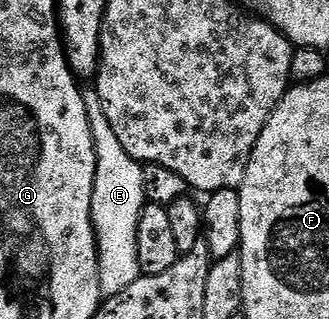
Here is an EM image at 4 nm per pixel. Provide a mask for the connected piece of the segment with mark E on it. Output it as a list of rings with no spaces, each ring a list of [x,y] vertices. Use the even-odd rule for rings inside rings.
[[[86,85],[81,91],[96,150],[92,227],[96,231],[96,256],[100,259],[100,293],[107,297],[122,293],[122,289],[134,285],[134,281],[142,277],[138,257],[138,221],[146,202],[142,183],[144,168],[137,159],[130,157],[130,153],[126,153],[126,149],[122,149],[122,141],[118,141],[114,129],[110,129],[110,121],[106,121],[102,113],[102,101],[96,87]]]

